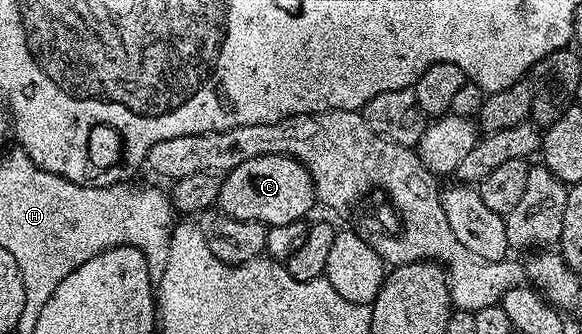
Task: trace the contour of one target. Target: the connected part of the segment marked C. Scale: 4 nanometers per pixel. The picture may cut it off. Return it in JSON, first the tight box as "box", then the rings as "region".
{"box":[217,155,316,227],"region":[[[257,155],[222,178],[217,209],[238,221],[260,221],[270,227],[302,221],[316,205],[313,179],[302,163],[285,155]]]}

